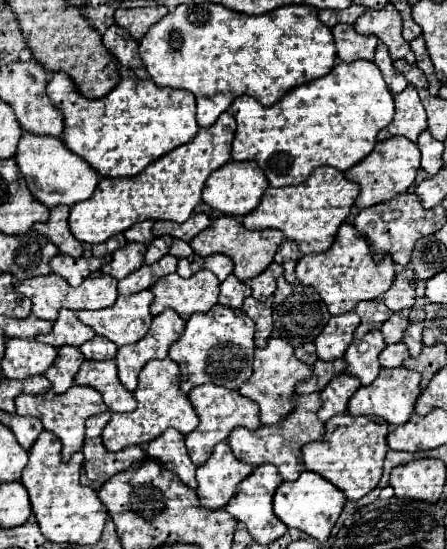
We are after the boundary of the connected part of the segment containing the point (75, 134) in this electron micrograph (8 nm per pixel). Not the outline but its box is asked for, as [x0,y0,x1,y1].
[47,68,199,176]

